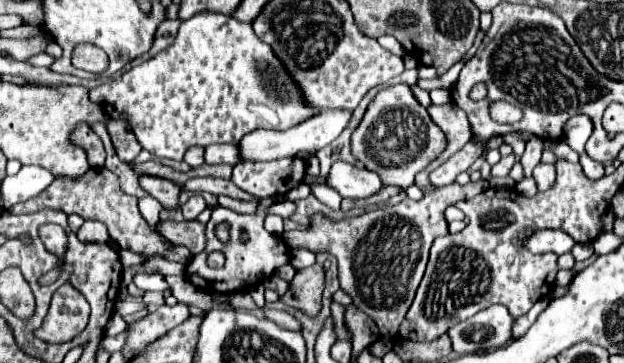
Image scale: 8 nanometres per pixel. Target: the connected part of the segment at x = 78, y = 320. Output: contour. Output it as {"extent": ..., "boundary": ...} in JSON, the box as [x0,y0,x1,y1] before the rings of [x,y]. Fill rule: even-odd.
{"extent":[35,284,89,344],"boundary":[[[65,284],[55,292],[51,308],[41,328],[35,330],[35,336],[43,342],[63,344],[73,340],[77,334],[81,334],[87,322],[89,322],[87,300],[71,284]]]}

